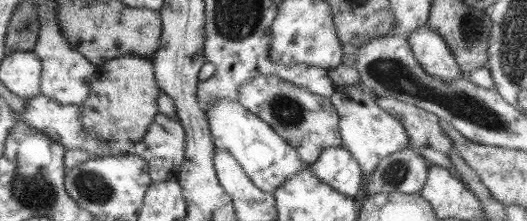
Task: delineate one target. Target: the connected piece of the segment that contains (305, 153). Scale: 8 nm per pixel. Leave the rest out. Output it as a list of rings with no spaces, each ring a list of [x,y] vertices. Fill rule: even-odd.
[[[259,75],[241,85],[238,101],[280,134],[306,164],[313,164],[330,146],[341,145],[339,115],[330,97],[322,97],[275,75]]]

